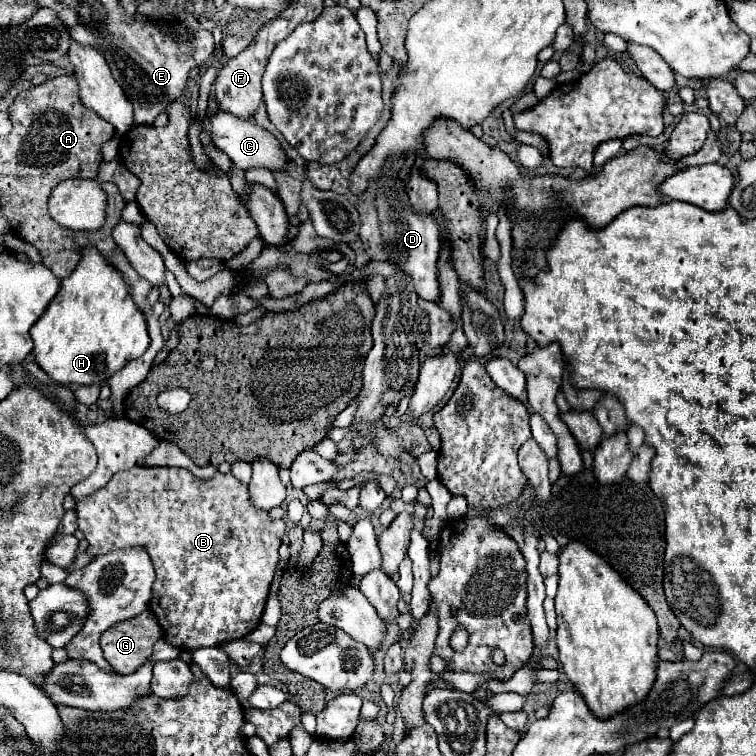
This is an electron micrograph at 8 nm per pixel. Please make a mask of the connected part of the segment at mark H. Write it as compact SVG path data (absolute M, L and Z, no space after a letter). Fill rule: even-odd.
M87 248L73 274L61 280L57 296L49 304L43 318L37 320L31 328L31 338L35 344L35 362L41 366L41 370L57 384L73 386L93 386L99 382L107 382L115 372L123 370L127 362L143 356L149 346L145 316L135 306L123 276L115 268L111 268L95 248Z

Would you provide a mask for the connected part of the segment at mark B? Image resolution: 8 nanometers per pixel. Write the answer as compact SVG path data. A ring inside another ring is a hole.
M135 466L117 472L105 488L79 500L75 510L79 514L79 530L89 542L87 552L91 556L129 546L147 548L157 574L149 608L169 644L181 650L219 646L239 640L259 626L287 524L283 520L271 522L267 512L253 508L247 486L233 478L233 474L217 472L213 480L199 480L183 468Z

